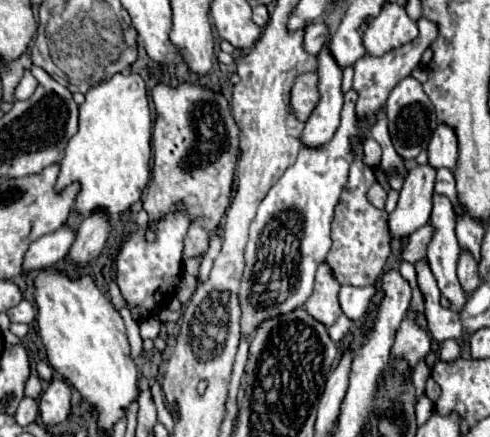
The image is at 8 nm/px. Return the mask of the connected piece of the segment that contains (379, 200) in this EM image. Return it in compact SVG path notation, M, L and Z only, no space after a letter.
M374 184L374 186L368 190L368 200L370 200L376 208L384 208L384 202L386 202L386 190L384 190L380 184Z

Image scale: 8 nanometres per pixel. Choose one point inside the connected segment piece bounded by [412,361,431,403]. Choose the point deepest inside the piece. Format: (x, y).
(422, 372)

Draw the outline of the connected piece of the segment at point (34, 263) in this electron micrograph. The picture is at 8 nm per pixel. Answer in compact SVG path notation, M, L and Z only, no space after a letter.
M62 226L60 230L34 240L34 244L30 244L30 248L26 250L22 270L24 272L44 270L44 268L50 268L52 264L56 264L58 260L64 260L64 256L68 254L68 250L74 242L74 236L76 234L72 228Z

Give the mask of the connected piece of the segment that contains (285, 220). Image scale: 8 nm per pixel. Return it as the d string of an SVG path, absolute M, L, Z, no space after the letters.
M350 90L346 94L342 120L334 138L320 148L302 148L294 166L290 166L284 172L284 176L268 190L268 194L258 206L258 214L250 224L250 240L246 244L246 268L242 274L242 288L238 290L238 302L242 308L242 320L240 320L242 338L252 338L258 324L262 324L262 320L270 320L270 316L280 316L280 314L292 312L294 308L302 308L312 294L316 268L326 260L326 254L332 244L330 222L334 218L334 206L338 204L338 198L346 186L348 168L354 160L350 138L360 134L364 126L364 122L358 120L354 110L356 100L358 100L358 94Z

